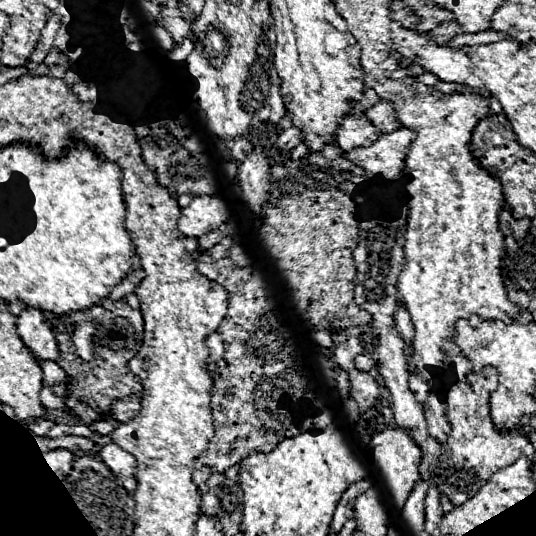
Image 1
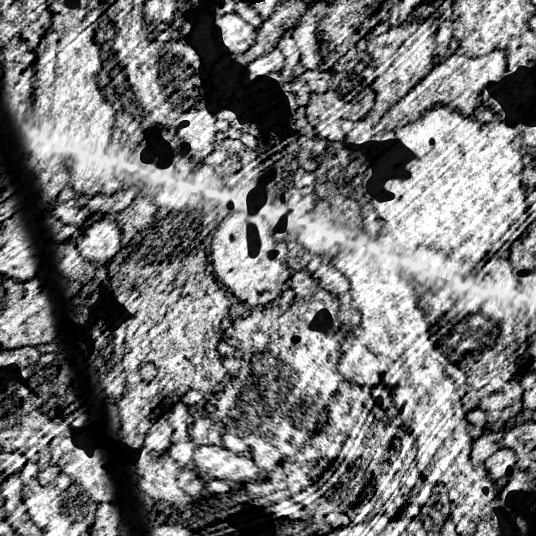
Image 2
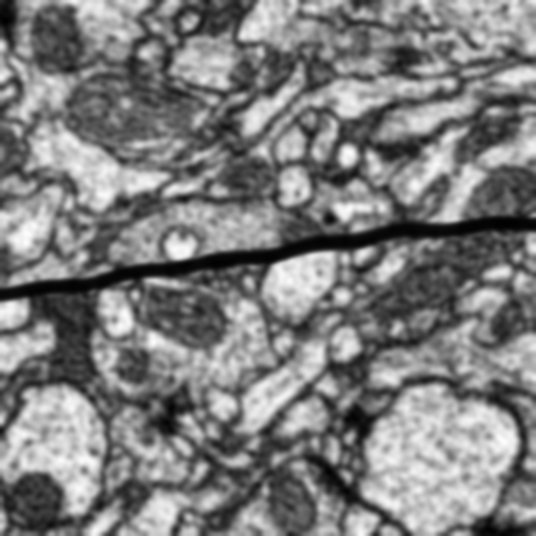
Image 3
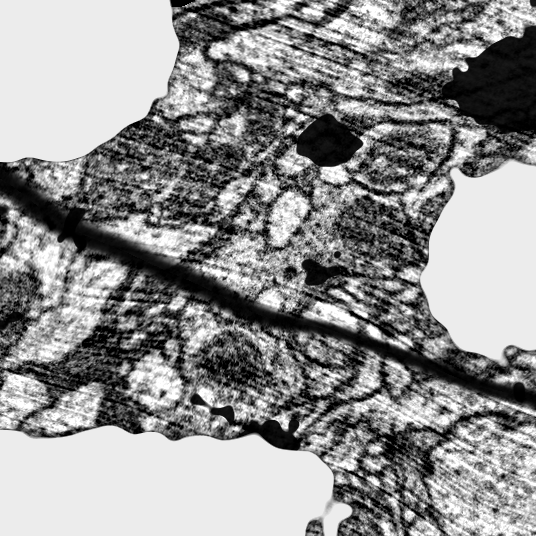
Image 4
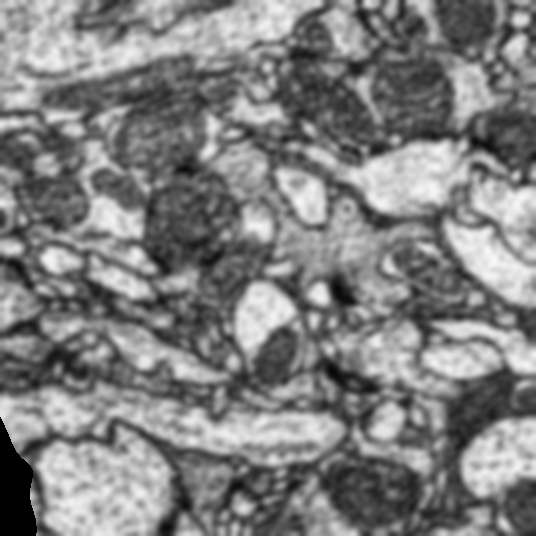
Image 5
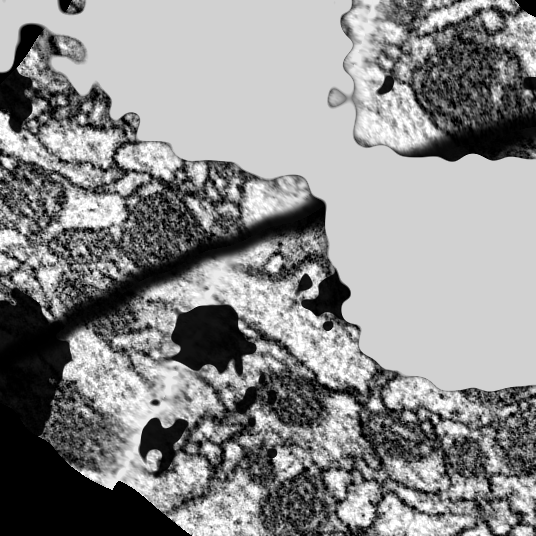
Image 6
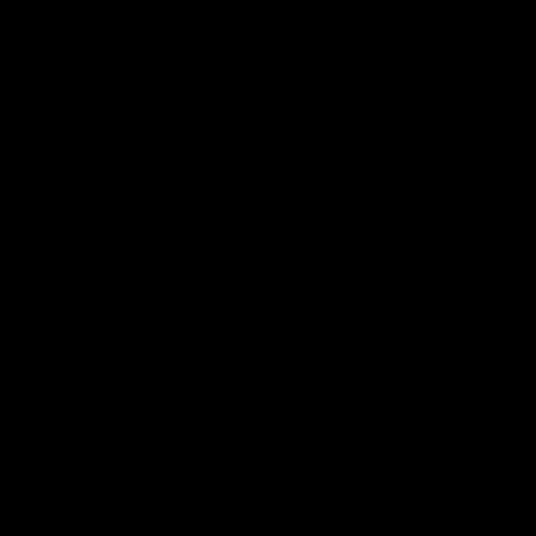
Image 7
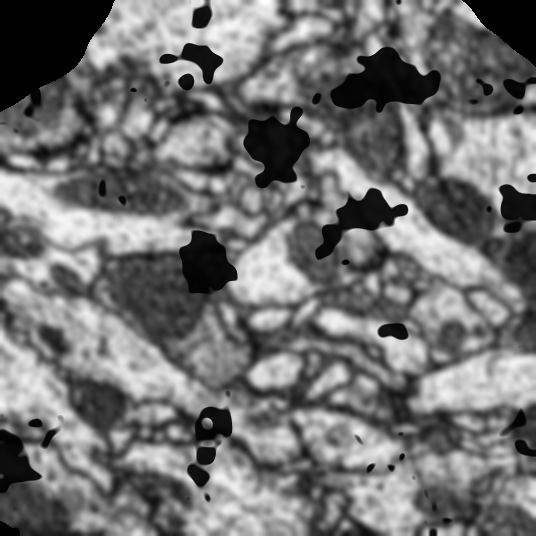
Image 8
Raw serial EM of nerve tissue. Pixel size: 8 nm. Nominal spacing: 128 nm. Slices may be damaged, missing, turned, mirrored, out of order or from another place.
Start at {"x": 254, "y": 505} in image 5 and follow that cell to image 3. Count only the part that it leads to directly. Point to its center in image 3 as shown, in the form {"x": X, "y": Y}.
{"x": 333, "y": 449}

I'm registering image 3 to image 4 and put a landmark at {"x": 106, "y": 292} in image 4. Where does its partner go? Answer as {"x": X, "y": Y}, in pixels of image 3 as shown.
{"x": 85, "y": 268}

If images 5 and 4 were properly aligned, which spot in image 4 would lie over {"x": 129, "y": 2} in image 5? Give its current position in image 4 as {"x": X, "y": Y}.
{"x": 442, "y": 5}

